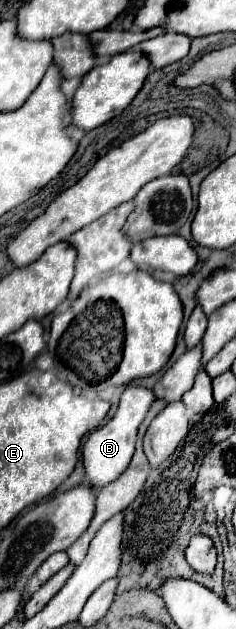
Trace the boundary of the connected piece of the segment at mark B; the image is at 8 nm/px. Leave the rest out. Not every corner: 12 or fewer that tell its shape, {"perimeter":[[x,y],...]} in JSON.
{"perimeter":[[127,387],[83,445],[85,481],[103,489],[129,465],[155,395]]}

